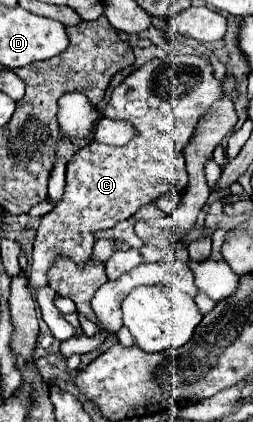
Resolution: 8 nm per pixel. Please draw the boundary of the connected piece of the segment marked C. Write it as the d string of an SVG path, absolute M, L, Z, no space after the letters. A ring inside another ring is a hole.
M198 55L152 59L112 91L104 115L128 121L136 129L136 135L124 147L93 141L72 157L66 169L66 193L62 201L42 217L36 233L28 279L32 291L50 285L48 271L58 257L68 257L84 267L92 257L94 231L110 229L118 221L130 219L142 205L156 201L160 195L184 193L188 185L184 147L194 137L198 121L220 97L222 83L214 77L210 61Z

